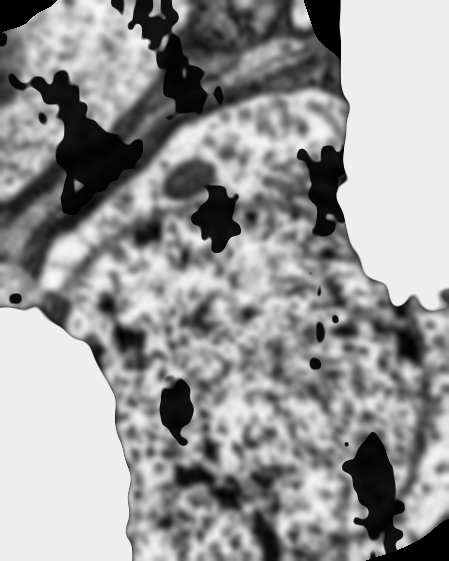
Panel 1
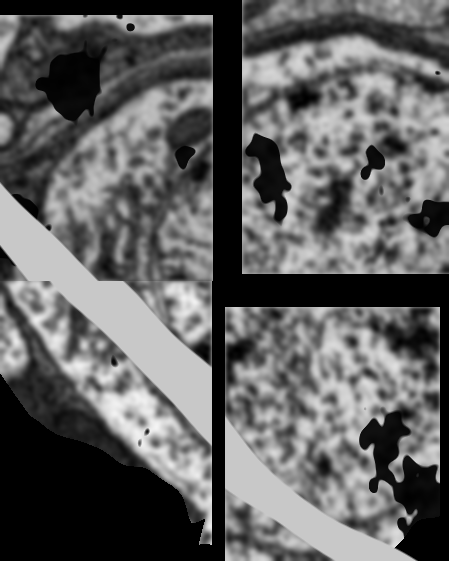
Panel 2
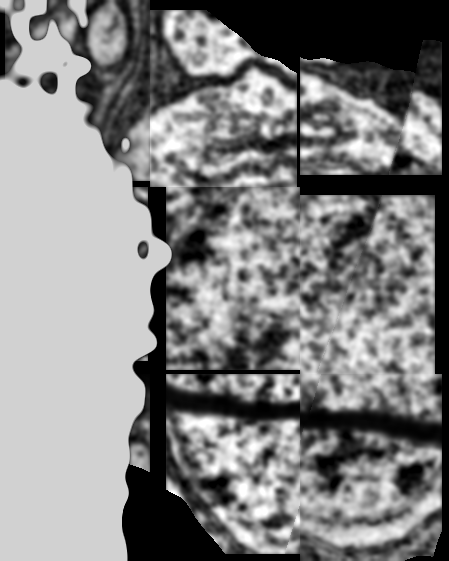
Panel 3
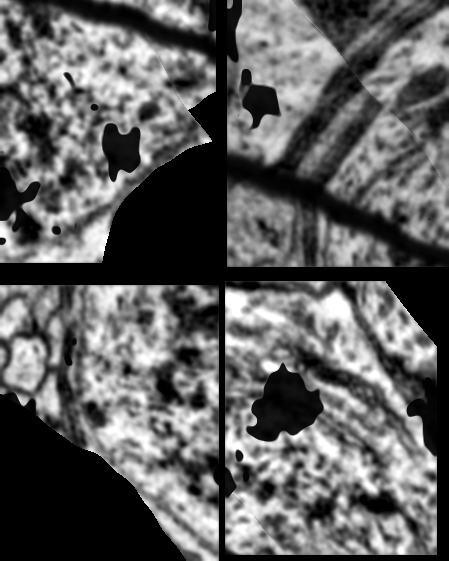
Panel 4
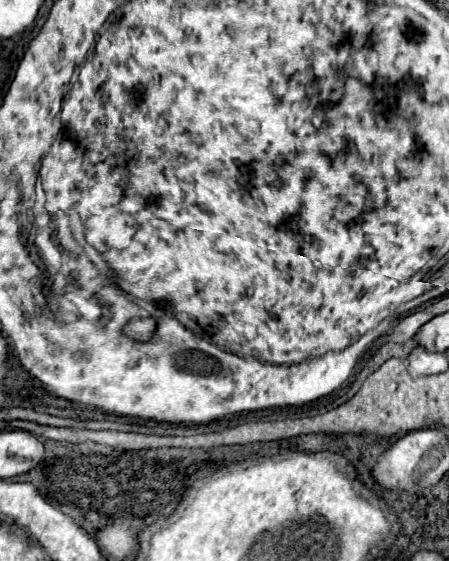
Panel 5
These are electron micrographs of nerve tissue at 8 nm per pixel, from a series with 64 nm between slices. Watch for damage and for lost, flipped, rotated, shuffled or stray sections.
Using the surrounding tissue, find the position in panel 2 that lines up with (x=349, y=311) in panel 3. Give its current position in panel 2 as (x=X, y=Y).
(x=307, y=373)

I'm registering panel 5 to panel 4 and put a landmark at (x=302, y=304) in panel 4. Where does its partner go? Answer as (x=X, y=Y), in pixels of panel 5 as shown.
(x=12, y=329)

